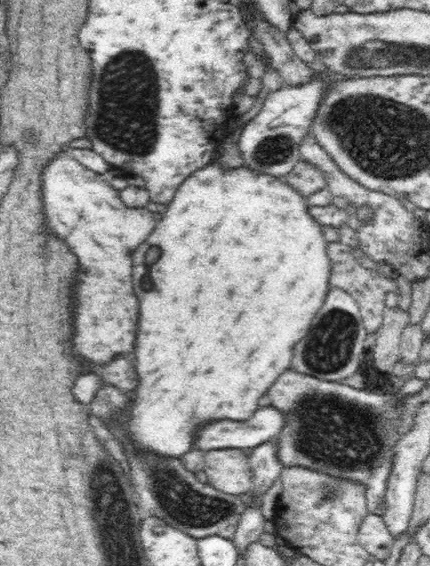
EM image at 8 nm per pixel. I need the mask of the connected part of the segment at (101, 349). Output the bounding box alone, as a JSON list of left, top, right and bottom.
[43,153,157,366]

